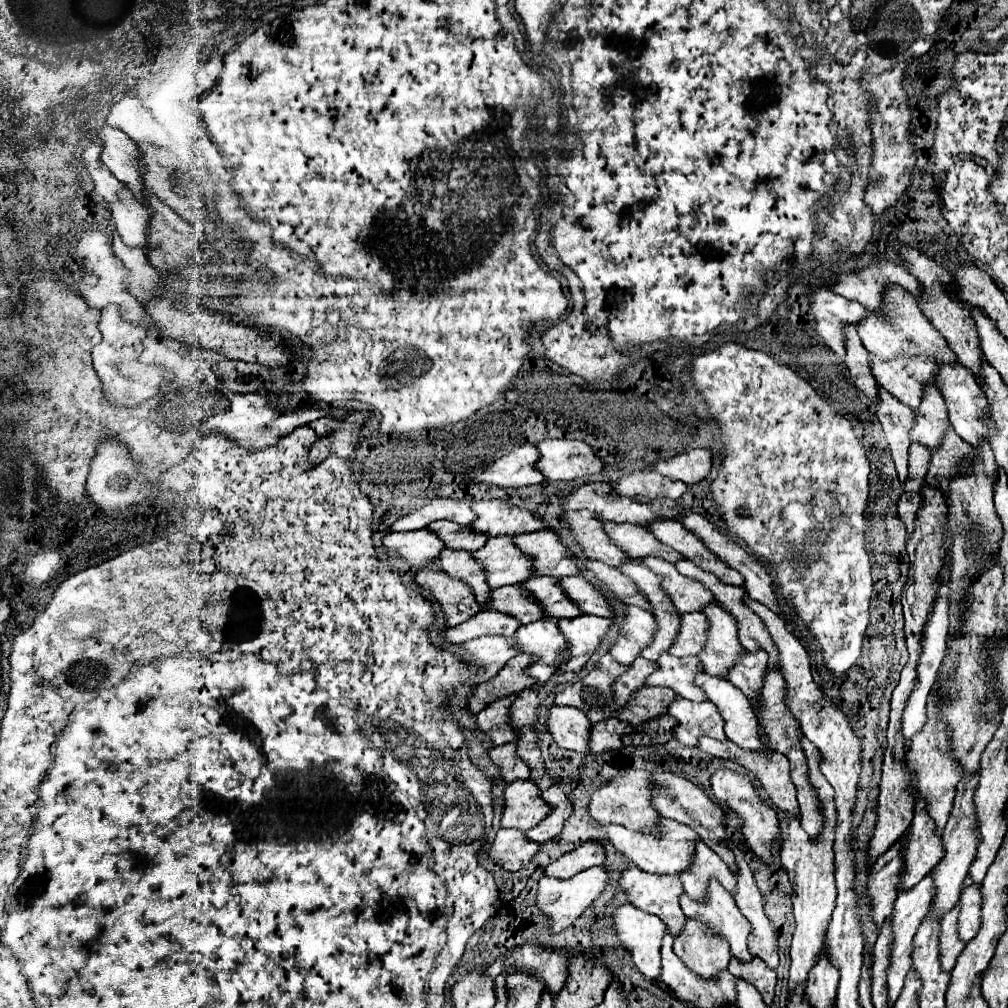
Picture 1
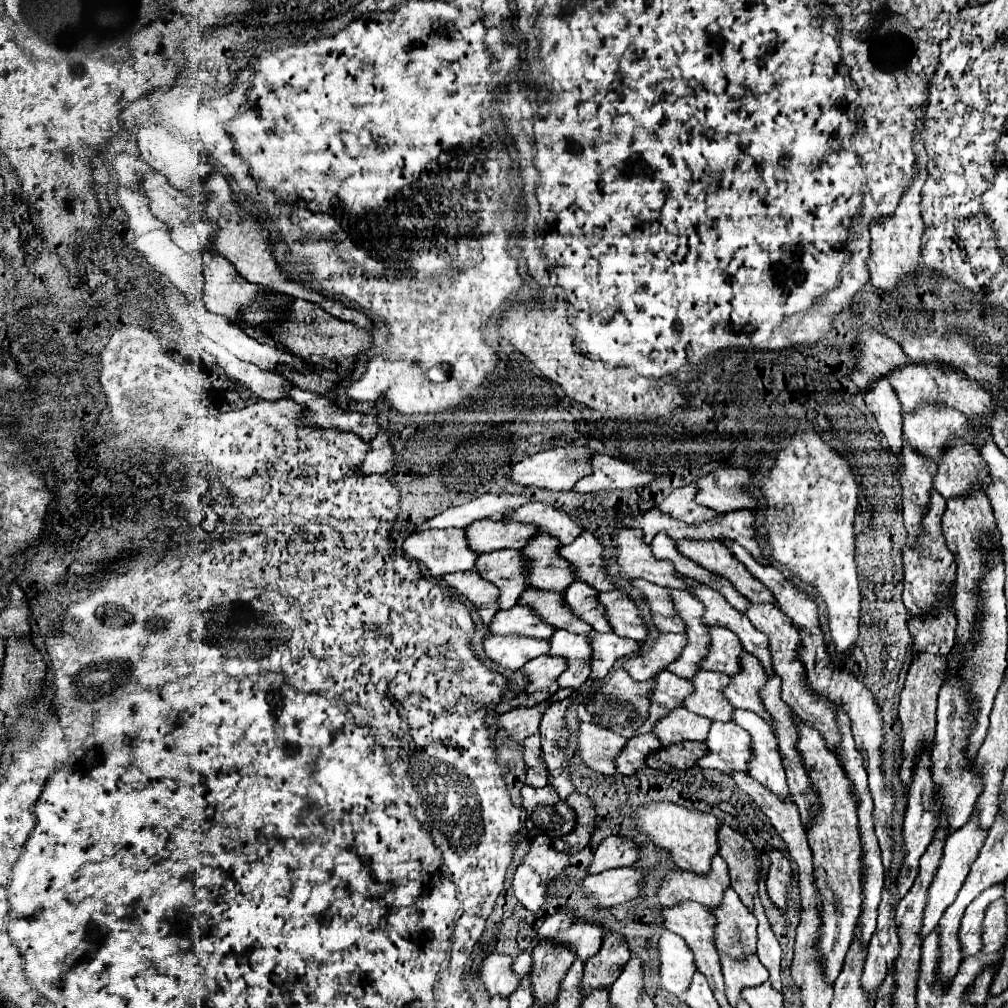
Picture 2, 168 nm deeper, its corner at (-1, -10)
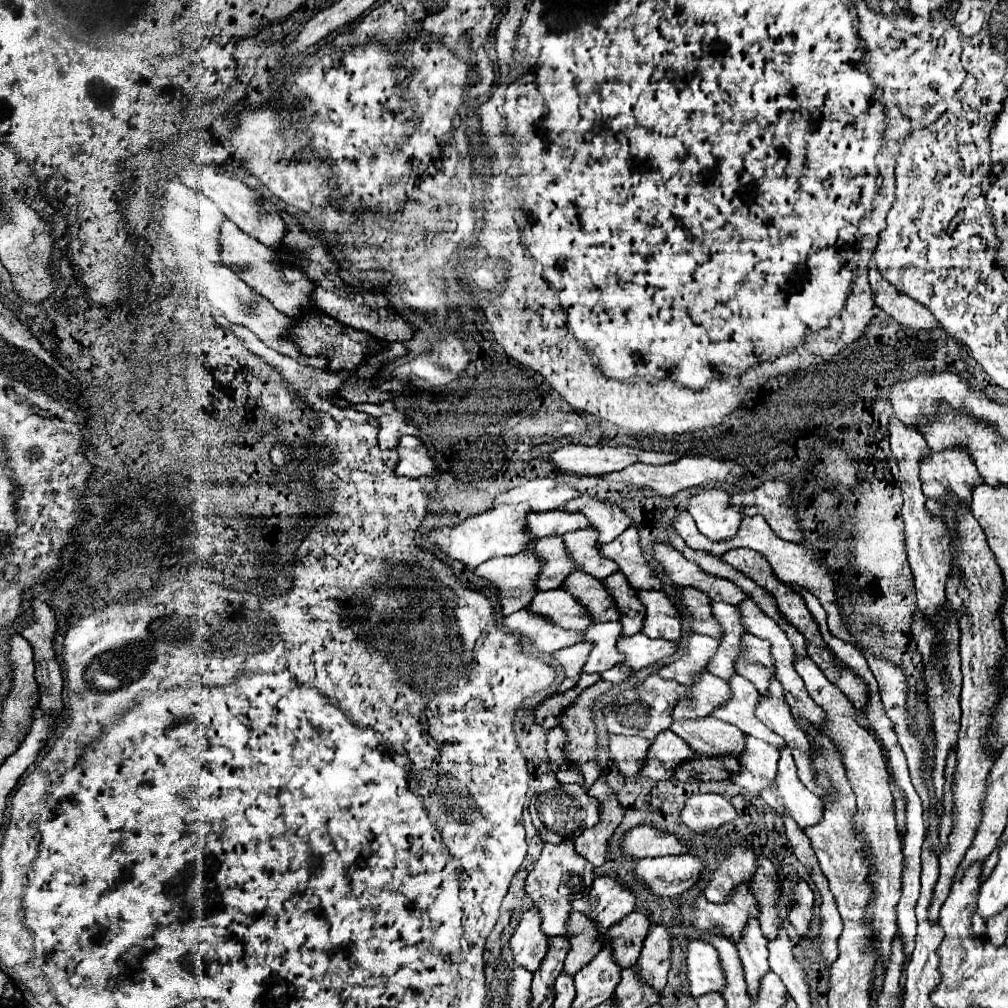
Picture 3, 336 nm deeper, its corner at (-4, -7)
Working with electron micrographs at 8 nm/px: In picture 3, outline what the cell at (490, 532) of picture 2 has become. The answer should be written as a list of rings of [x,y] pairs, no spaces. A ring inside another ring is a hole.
[[[543,511],[543,513],[529,513],[525,517],[525,531],[531,539],[543,539],[553,535],[563,535],[565,531],[585,529],[589,521],[577,513],[563,513],[563,511]]]

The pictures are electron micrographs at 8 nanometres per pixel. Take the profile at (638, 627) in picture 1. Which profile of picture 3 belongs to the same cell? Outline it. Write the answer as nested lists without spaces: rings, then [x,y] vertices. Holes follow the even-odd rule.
[[[689,635],[685,655],[675,663],[657,669],[657,675],[663,679],[675,679],[677,683],[685,685],[689,679],[693,679],[693,675],[705,671],[705,663],[713,651],[717,651],[717,639],[707,635]]]

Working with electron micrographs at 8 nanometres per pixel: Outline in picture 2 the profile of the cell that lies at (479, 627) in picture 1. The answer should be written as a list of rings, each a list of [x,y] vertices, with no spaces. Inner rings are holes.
[[[514,606],[510,610],[500,610],[490,624],[490,632],[496,634],[522,634],[532,638],[550,638],[556,630],[554,626],[546,626],[538,614],[526,610],[526,606]]]

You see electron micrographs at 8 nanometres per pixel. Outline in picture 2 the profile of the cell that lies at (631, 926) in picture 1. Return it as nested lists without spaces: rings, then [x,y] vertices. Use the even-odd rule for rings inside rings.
[[[664,930],[660,936],[658,954],[662,960],[662,986],[672,994],[682,996],[690,986],[692,974],[698,970],[694,966],[694,954],[690,954],[686,942],[670,930]]]

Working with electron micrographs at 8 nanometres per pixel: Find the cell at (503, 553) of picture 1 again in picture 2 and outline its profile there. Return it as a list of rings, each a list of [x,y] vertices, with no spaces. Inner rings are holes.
[[[540,534],[522,550],[530,558],[528,578],[530,586],[538,590],[566,590],[574,578],[574,570],[566,558],[558,558],[560,542],[548,534]]]

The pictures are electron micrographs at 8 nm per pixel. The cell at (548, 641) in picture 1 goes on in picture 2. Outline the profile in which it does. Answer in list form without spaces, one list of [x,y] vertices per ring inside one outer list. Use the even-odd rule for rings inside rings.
[[[558,630],[552,636],[550,654],[568,658],[568,668],[558,678],[560,688],[580,688],[590,676],[590,636]]]

